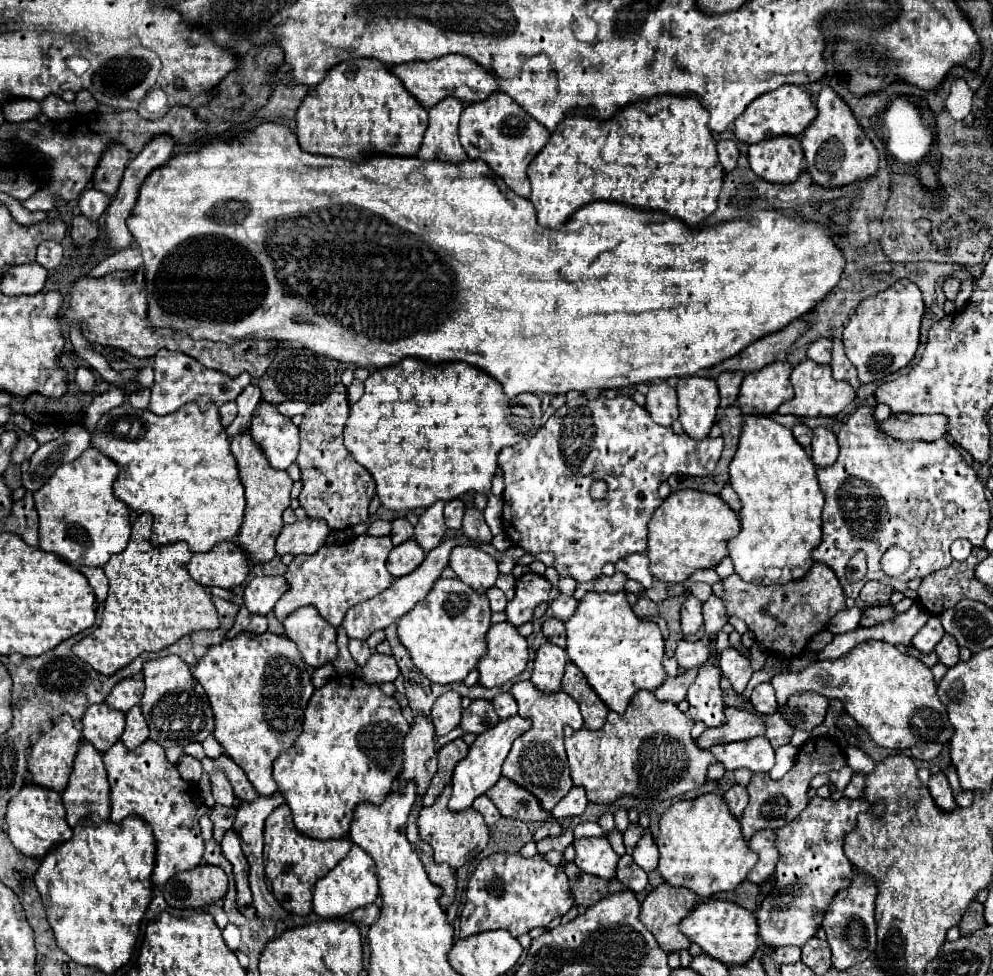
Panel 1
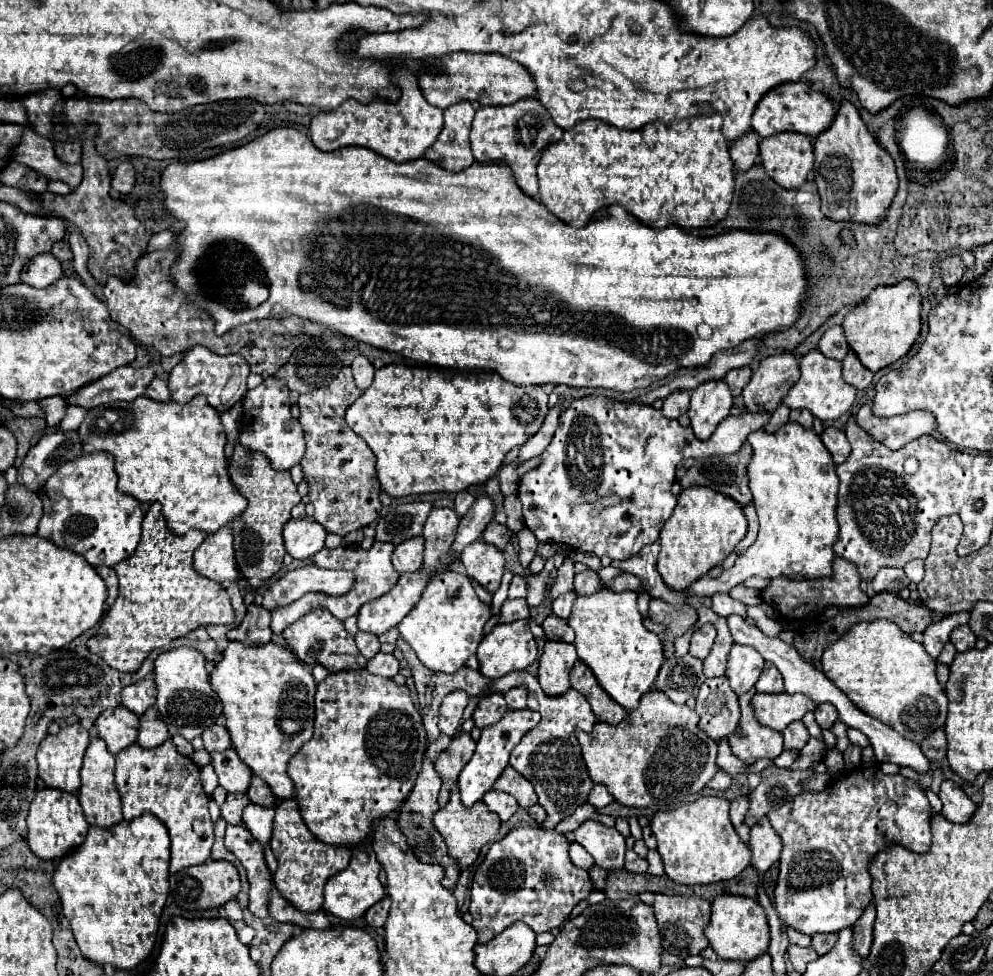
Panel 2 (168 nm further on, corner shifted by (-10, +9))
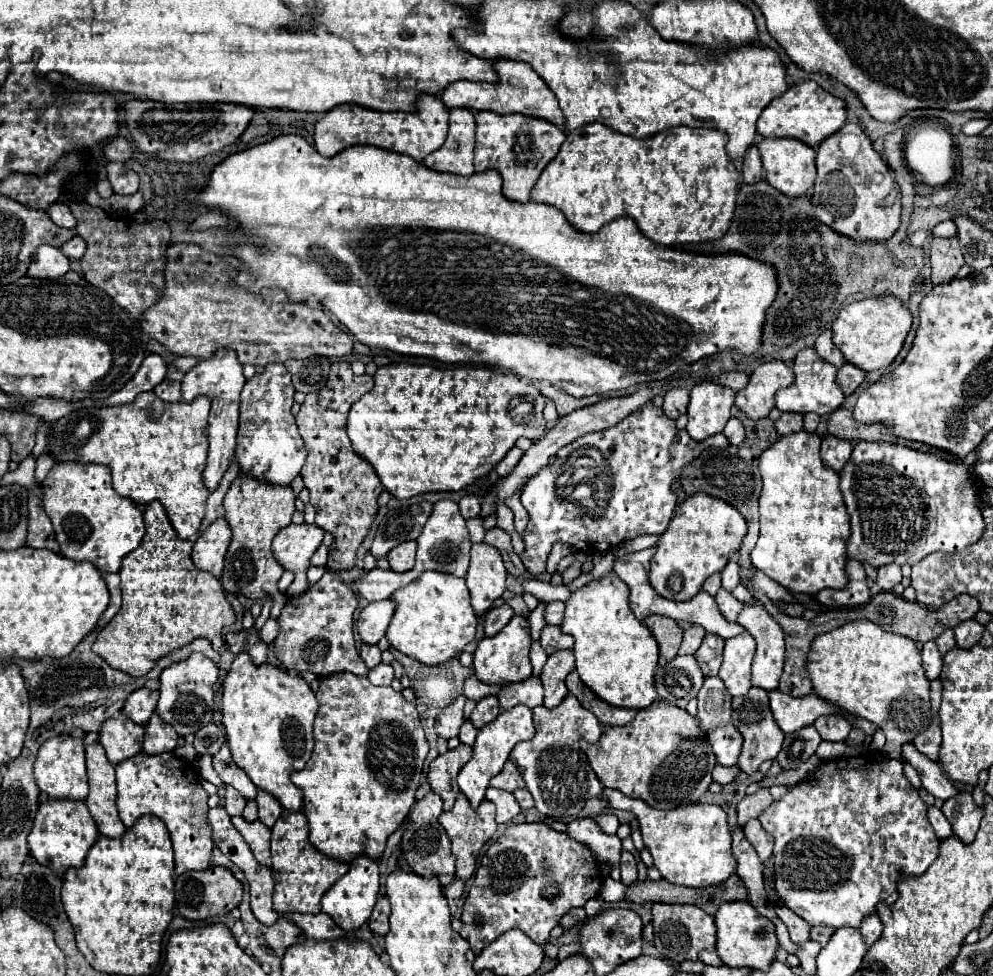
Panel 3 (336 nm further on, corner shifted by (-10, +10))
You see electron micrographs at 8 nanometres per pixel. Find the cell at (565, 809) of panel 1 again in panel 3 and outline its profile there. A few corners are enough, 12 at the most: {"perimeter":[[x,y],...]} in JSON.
{"perimeter":[[603,789],[637,815],[653,865],[669,883],[709,887],[735,873],[719,805],[671,811]]}

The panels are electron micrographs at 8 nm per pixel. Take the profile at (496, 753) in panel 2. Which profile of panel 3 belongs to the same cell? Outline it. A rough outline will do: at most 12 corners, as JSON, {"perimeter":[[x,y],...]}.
{"perimeter":[[523,705],[479,729],[473,757],[457,775],[473,809],[513,745],[535,735]]}

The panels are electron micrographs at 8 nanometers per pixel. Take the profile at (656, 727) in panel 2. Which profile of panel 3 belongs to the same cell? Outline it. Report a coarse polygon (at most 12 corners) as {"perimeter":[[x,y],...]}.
{"perimeter":[[661,699],[581,749],[603,787],[697,803],[717,763]]}

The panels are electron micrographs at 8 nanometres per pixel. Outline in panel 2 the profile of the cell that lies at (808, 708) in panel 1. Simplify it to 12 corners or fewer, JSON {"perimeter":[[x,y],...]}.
{"perimeter":[[819,704],[819,728],[831,728],[839,720],[833,704]]}

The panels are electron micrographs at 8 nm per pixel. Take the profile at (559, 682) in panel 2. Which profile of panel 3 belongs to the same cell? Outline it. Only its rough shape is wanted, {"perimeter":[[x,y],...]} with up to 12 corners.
{"perimeter":[[573,651],[549,655],[541,681],[545,707],[567,697],[565,677],[575,667]]}

